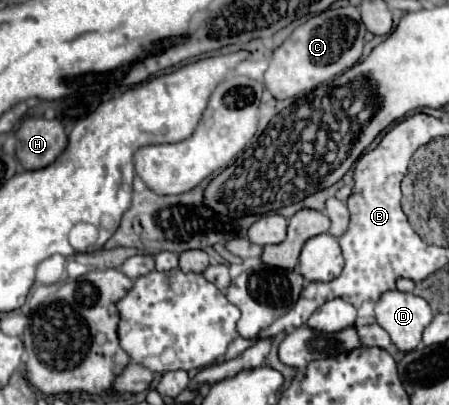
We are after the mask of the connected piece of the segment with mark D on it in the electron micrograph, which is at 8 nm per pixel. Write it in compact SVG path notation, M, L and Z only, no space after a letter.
M387 291L375 303L377 323L391 335L399 351L413 351L421 345L423 329L431 323L433 311L429 303L413 293Z

